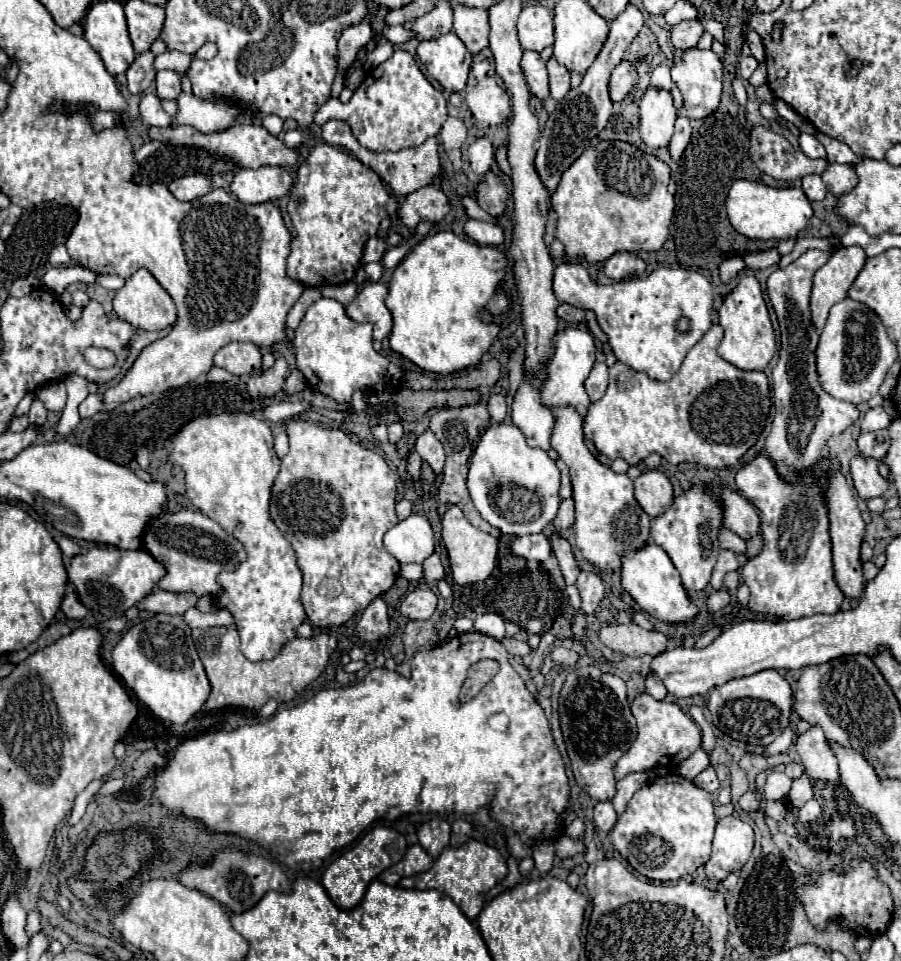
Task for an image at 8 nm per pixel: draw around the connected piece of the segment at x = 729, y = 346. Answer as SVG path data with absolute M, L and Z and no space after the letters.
M744 277L738 287L724 299L720 309L720 325L724 329L724 339L718 347L718 353L728 363L744 371L764 371L768 367L776 353L776 341L760 285L754 277Z

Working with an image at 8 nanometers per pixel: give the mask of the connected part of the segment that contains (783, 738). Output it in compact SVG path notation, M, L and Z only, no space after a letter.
M788 725L788 727L774 739L774 743L766 745L764 755L770 757L770 755L776 755L776 753L782 753L782 751L786 751L786 749L792 745L792 741L794 741L794 725Z

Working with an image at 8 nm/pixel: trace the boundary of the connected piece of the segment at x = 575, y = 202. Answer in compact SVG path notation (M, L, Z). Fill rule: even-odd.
M600 141L598 147L588 147L576 159L576 163L572 163L572 167L564 171L560 187L550 197L552 207L558 213L556 239L564 243L566 255L570 259L584 257L588 263L606 261L614 253L620 253L620 251L660 251L664 241L668 239L670 223L674 217L674 197L668 193L668 181L670 181L670 167L658 157L644 153L634 145ZM614 145L620 145L620 167L616 167L616 173L614 173L616 179L610 177L612 179L610 183L602 157L606 157L604 151Z

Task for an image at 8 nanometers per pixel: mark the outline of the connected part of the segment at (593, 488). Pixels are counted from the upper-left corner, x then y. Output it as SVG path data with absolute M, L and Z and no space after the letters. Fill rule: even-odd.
M552 407L554 429L552 429L552 449L558 451L560 459L570 469L570 481L574 489L574 507L576 507L576 523L572 531L576 535L576 547L582 557L588 559L600 571L620 571L620 551L628 551L632 547L644 545L650 533L650 517L638 507L632 493L632 479L628 475L614 473L606 465L602 465L584 445L582 433L582 417L574 407Z

